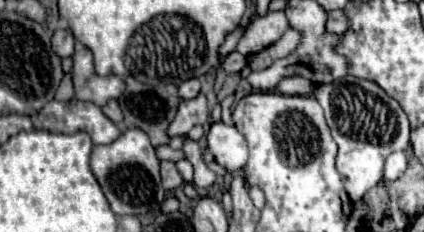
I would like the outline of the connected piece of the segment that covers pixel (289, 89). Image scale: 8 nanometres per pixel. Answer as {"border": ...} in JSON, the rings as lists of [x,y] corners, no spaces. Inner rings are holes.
{"border":[[[284,78],[280,82],[280,92],[288,94],[288,96],[310,96],[314,92],[314,84],[304,80],[304,78]]]}

